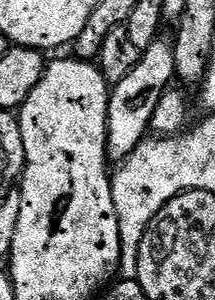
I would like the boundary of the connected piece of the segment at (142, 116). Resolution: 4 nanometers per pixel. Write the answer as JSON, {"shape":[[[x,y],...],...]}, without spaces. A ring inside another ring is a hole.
{"shape":[[[156,37],[147,47],[142,48],[139,64],[122,76],[119,84],[110,88],[107,97],[107,147],[106,154],[113,160],[136,154],[140,143],[144,142],[146,131],[151,127],[151,118],[160,99],[168,90],[167,82],[172,82],[175,74],[173,61],[174,42],[170,38]]]}

